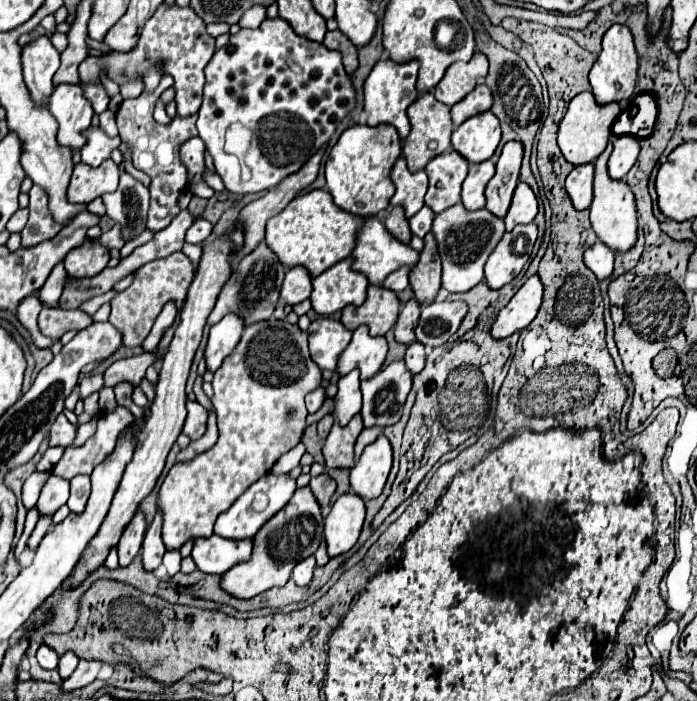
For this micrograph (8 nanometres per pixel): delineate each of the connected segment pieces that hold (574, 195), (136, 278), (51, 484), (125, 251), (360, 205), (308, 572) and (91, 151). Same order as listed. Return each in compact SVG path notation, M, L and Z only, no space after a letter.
M593 164L575 166L565 180L565 190L573 202L575 210L587 210L591 206L593 190Z
M175 252L167 258L153 260L149 264L143 264L139 270L133 272L133 282L129 288L119 292L111 300L111 316L109 322L123 334L123 344L125 346L141 346L141 342L147 338L147 334L153 328L155 318L163 310L167 302L175 302L177 310L181 308L187 288L193 280L193 264L183 252Z
M51 474L41 488L41 496L37 500L39 518L53 516L69 498L69 480Z
M145 230L137 238L128 241L125 244L125 246L123 246L123 248L121 248L121 250L120 250L120 256L122 258L127 257L129 254L131 254L131 252L133 252L133 250L136 247L141 246L141 245L145 244L146 242L148 242L153 237L153 234L154 233L151 232L150 230Z
M353 126L345 130L339 142L331 148L329 158L325 162L325 178L327 190L333 196L333 202L361 218L377 216L379 212L387 210L389 200L393 196L393 182L391 182L391 166L401 156L401 144L397 130L393 126Z
M309 556L305 558L303 562L299 562L295 568L293 568L293 580L297 586L307 586L313 578L313 570L315 570L315 556Z
M95 126L85 132L85 138L87 144L81 150L81 160L93 168L97 168L103 160L109 160L111 152L119 146L117 138L109 138L101 128Z

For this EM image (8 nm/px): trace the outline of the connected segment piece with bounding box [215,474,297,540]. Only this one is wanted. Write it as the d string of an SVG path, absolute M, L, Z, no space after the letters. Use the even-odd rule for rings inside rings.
M267 474L259 478L255 484L251 484L237 500L235 504L223 512L217 522L215 522L215 534L229 538L229 540L243 540L243 538L253 538L253 534L273 516L277 514L293 496L295 492L295 480L291 476L275 476Z

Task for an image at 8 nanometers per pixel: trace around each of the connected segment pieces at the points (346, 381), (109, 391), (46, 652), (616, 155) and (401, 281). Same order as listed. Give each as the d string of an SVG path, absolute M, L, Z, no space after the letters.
M359 370L349 372L337 384L337 394L333 398L331 416L339 426L347 426L347 422L359 414L361 410L361 390L359 390Z
M104 387L100 391L99 404L101 406L101 410L105 412L112 412L117 406L117 402L115 402L115 394L112 387Z
M43 644L43 646L37 650L37 660L39 660L41 668L45 668L45 670L55 670L55 668L57 668L57 662L59 662L59 656L55 654L55 650L51 650L49 646Z
M631 136L615 138L613 152L611 152L611 158L607 162L609 178L623 178L631 170L631 166L635 164L639 150L641 150L641 146L639 146L637 138L631 138Z
M403 266L403 268L391 272L391 276L383 280L381 288L393 290L393 292L401 292L401 290L405 290L405 288L409 286L409 270L411 270L411 268L405 268L405 266Z

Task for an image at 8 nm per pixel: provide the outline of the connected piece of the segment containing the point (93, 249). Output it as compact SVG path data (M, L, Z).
M85 240L81 246L73 248L65 258L65 270L73 278L97 276L109 262L109 248L99 242Z

